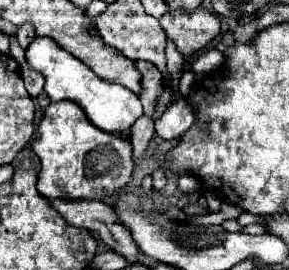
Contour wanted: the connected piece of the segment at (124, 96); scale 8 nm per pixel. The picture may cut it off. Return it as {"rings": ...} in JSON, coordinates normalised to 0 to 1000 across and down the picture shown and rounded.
{"rings":[[[128,133],[100,163],[87,200],[93,200],[93,230],[107,237],[107,252],[135,259],[156,281],[156,341],[170,348],[170,363],[183,378],[246,370],[287,400],[287,415],[301,422],[308,452],[322,452],[322,467],[349,474],[356,489],[446,511],[453,467],[478,433],[495,426],[491,385],[474,363],[474,348],[460,348],[433,319],[384,311],[384,304],[343,289],[315,252],[301,252],[280,222],[266,222],[232,185],[197,170],[176,141]]]}

